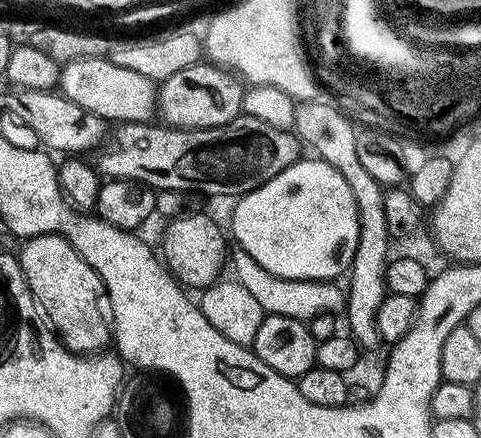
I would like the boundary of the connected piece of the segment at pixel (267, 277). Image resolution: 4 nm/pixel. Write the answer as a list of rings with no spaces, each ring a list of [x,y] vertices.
[[[238,248],[229,254],[230,269],[235,269],[234,281],[240,282],[248,292],[255,297],[257,304],[261,304],[264,315],[276,314],[289,316],[298,322],[310,323],[311,318],[318,314],[331,314],[334,310],[342,311],[345,306],[345,290],[338,281],[318,282],[317,280],[289,280],[281,276],[273,276],[273,272],[265,272],[249,252]]]

